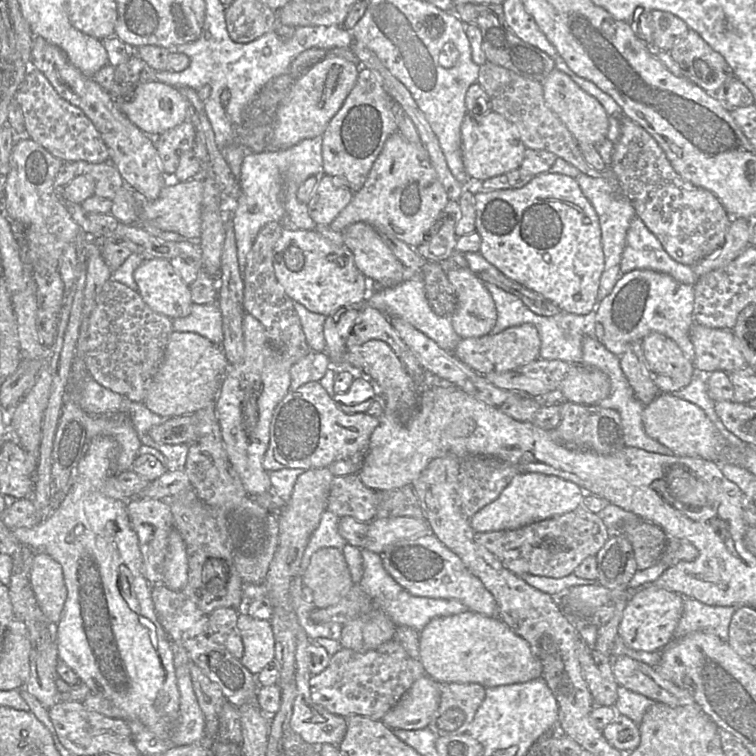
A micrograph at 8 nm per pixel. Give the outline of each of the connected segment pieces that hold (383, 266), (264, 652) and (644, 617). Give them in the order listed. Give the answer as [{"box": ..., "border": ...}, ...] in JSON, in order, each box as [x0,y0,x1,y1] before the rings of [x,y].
[{"box":[341,222,406,287],"border":[[[356,222],[344,228],[341,233],[344,245],[353,253],[357,268],[368,281],[375,282],[379,287],[393,287],[404,281],[406,267],[397,259],[381,235],[371,225]]]},{"box":[238,613,275,676],"border":[[[240,613],[238,628],[244,645],[241,663],[257,676],[275,657],[275,637],[271,622]]]},{"box":[618,587,684,652],"border":[[[655,587],[634,592],[623,611],[618,628],[619,640],[634,650],[655,652],[664,649],[673,640],[682,616],[684,599],[678,593]]]}]

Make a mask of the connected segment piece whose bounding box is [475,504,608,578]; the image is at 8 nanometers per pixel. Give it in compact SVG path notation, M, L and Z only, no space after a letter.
M581 504L571 512L530 523L518 529L499 530L475 534L475 539L492 554L505 568L517 576L532 574L551 578L563 578L574 572L589 556L596 556L608 539L608 531L600 517L585 509Z

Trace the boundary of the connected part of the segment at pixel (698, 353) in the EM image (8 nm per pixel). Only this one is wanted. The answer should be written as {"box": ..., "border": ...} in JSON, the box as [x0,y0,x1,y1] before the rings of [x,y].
{"box":[690,322,751,374],"border":[[[694,322],[690,338],[695,350],[693,364],[699,374],[751,371],[731,330],[709,328]]]}

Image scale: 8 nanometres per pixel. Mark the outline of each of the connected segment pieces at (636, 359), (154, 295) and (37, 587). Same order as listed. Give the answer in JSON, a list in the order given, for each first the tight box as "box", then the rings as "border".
[{"box":[619,341,659,406],"border":[[[641,341],[629,344],[619,358],[621,369],[638,400],[644,406],[651,404],[659,395],[659,390],[645,362]]]},{"box":[135,258,193,319],"border":[[[146,258],[135,270],[138,293],[154,312],[170,319],[187,316],[193,304],[187,285],[170,260]]]},{"box":[29,552,67,622],"border":[[[34,552],[29,579],[47,620],[59,622],[67,598],[61,565],[44,552]]]}]

